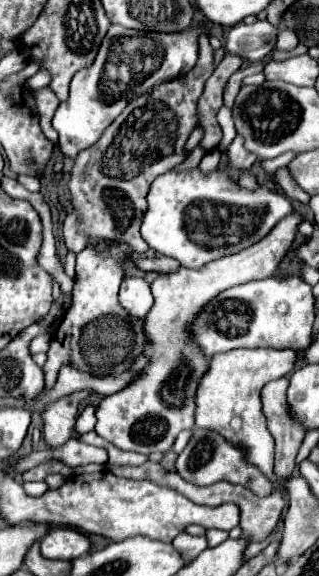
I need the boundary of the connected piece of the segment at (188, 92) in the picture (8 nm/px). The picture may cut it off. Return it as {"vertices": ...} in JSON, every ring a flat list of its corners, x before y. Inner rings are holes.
{"vertices":[[201,37,199,43,201,43,199,61,197,61,195,69,191,73,187,73,187,77,179,77,171,83,159,85,151,93,145,93,145,95,137,97,135,101,131,101,131,105,127,105,127,109,105,129,101,139,95,145,91,145,91,149,85,149,83,153,79,153,75,165,73,165,73,171,71,171,71,181,69,181,69,193,77,205,77,211,73,215,67,215,62,224,63,239,71,253,79,253,87,245,89,235,127,243,135,253,147,253,149,251,147,243,139,235,141,219,143,219,143,213,147,209,145,197,149,193,149,185,159,175,167,173,167,169,173,169,175,165,179,165,185,159,183,147,185,147,185,141,189,139,191,131,195,129,197,101,203,93,205,81,209,79,209,75,215,69,215,65,213,65,213,53,215,51,209,45,209,39]]}

